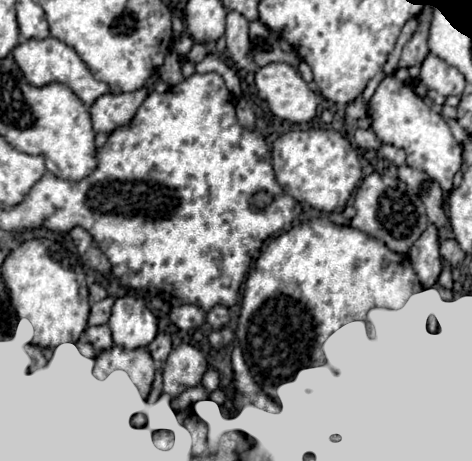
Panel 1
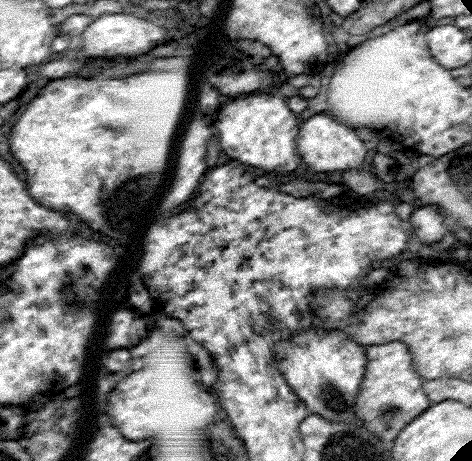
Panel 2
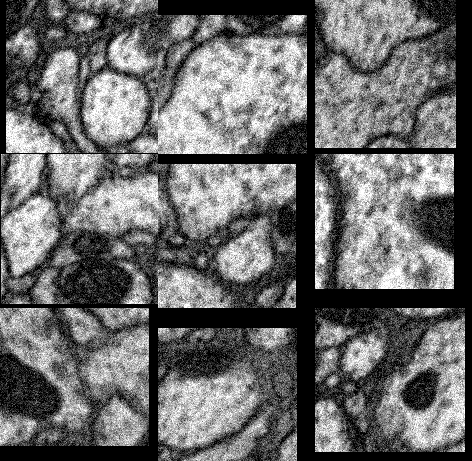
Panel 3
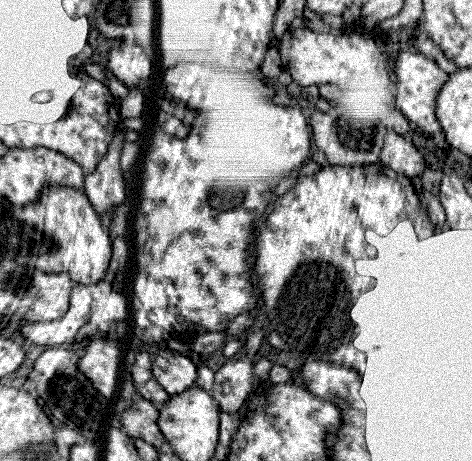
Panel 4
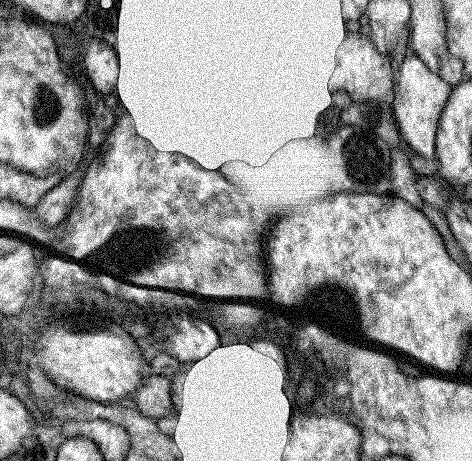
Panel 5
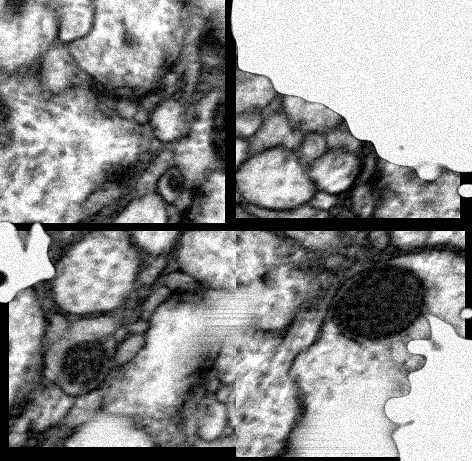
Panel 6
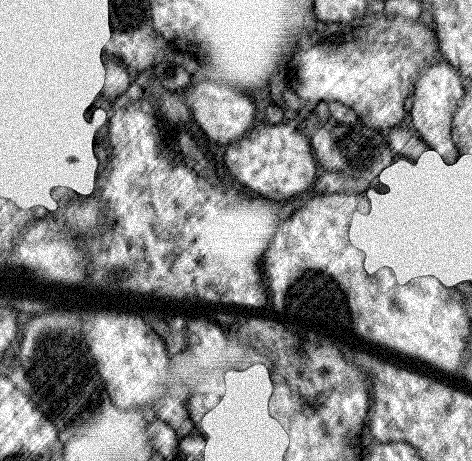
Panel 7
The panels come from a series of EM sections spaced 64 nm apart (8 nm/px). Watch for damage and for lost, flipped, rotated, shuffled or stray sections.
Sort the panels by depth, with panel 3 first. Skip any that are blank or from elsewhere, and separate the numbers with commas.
3, 5, 1, 4, 6, 7, 2

